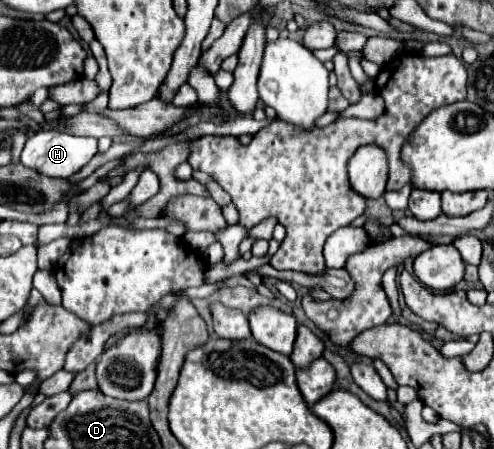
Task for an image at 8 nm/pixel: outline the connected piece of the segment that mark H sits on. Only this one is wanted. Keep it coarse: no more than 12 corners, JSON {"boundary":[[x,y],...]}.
{"boundary":[[40,132],[20,162],[70,178],[98,154],[96,138]]}

